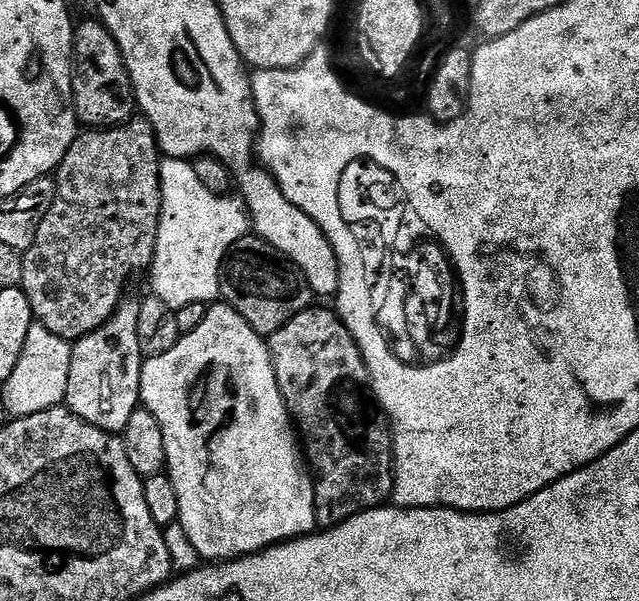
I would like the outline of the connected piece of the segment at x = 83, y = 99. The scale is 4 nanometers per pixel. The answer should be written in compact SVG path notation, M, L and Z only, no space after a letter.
M91 17L74 28L74 112L86 129L105 129L129 123L136 111L134 83L124 65L120 45L97 18Z

